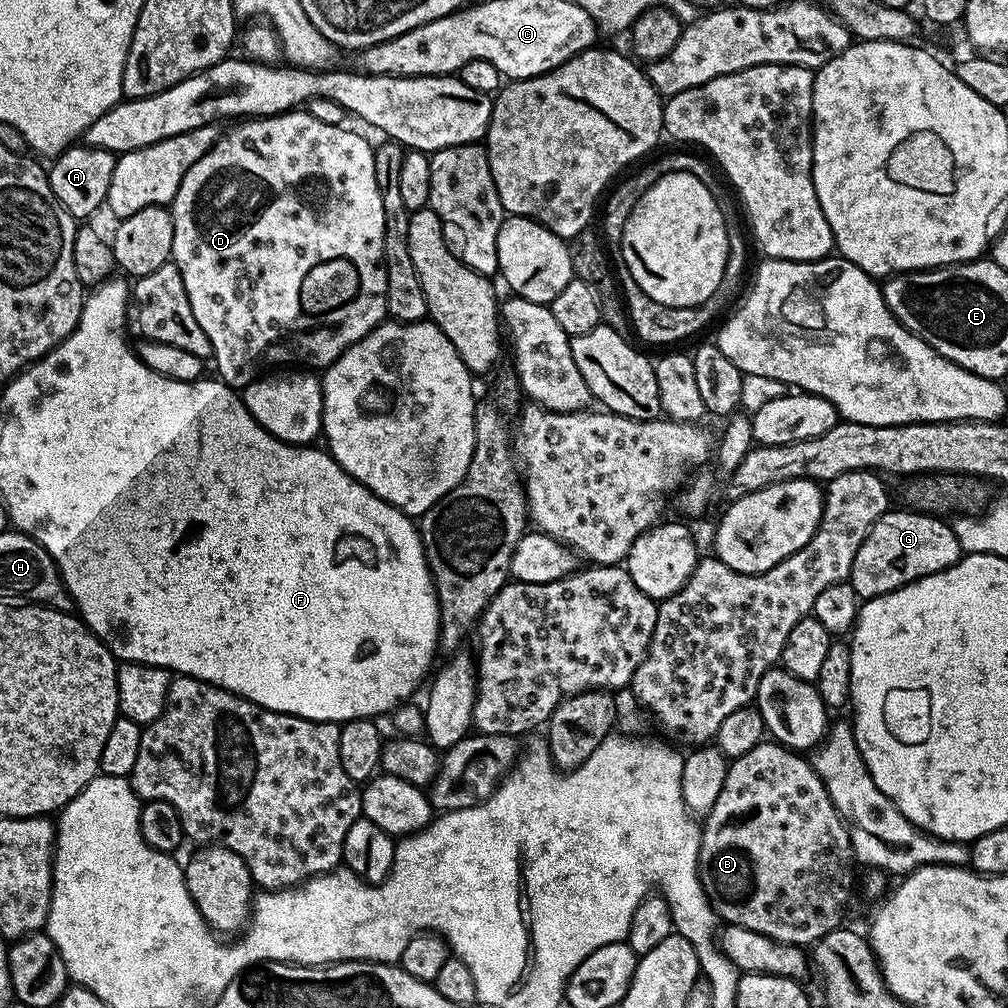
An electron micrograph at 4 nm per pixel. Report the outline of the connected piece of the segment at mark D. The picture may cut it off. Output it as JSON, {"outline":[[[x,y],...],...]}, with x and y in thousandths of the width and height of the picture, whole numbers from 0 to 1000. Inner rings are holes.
{"outline":[[[304,109],[282,111],[279,115],[246,117],[241,121],[231,123],[234,124],[223,135],[222,132],[215,134],[214,144],[204,153],[200,153],[200,157],[196,157],[196,161],[192,161],[192,165],[188,165],[188,169],[185,169],[185,173],[181,177],[181,185],[177,185],[177,192],[171,197],[169,209],[173,220],[173,244],[171,245],[170,261],[175,262],[181,272],[181,281],[185,283],[185,296],[188,296],[188,308],[192,308],[192,315],[196,318],[196,323],[200,323],[204,335],[208,335],[209,356],[214,357],[213,372],[221,377],[226,384],[240,387],[249,377],[254,376],[255,373],[271,363],[301,363],[306,367],[326,365],[351,339],[355,339],[360,333],[367,331],[367,327],[371,327],[378,321],[385,313],[385,309],[383,308],[383,272],[381,271],[381,205],[379,204],[379,192],[375,188],[375,177],[371,173],[373,152],[370,144],[365,144],[363,136],[348,131],[345,125],[315,121],[315,117],[312,117]]]}

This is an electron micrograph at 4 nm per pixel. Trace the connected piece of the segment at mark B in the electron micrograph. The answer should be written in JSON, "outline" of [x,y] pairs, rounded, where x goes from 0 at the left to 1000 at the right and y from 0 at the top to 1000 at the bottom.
{"outline":[[[756,736],[748,740],[748,744],[743,744],[741,748],[736,748],[722,759],[720,776],[716,780],[716,788],[712,788],[712,796],[708,796],[708,804],[697,811],[696,824],[694,826],[694,874],[698,880],[698,886],[706,895],[706,902],[711,910],[719,918],[731,917],[740,923],[748,923],[752,927],[760,927],[772,935],[781,937],[793,937],[795,938],[809,938],[811,933],[816,931],[820,925],[834,920],[837,909],[837,900],[841,897],[841,892],[845,889],[845,857],[847,850],[845,847],[845,836],[841,819],[833,810],[833,806],[827,800],[815,772],[806,763],[805,757],[798,754],[793,745],[779,742],[777,738],[769,736]]]}

